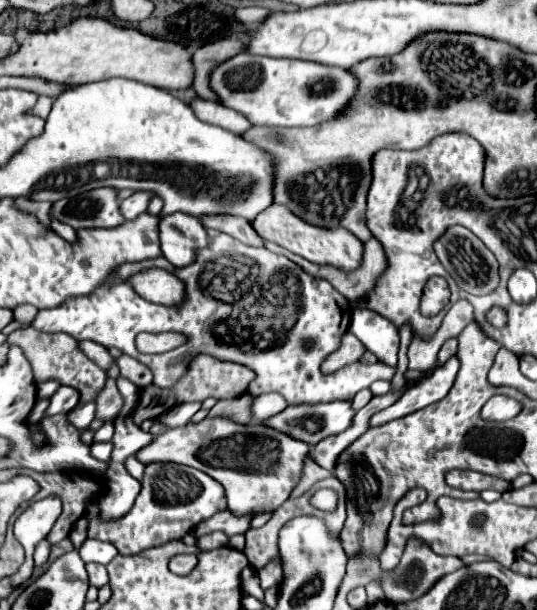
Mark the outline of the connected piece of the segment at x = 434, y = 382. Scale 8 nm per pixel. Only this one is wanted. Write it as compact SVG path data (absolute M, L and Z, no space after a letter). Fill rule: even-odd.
M454 355L442 367L438 367L431 376L410 385L392 407L384 409L382 413L376 413L372 417L370 425L376 427L376 425L382 425L382 423L406 417L406 415L410 415L418 409L424 409L424 407L440 401L450 391L458 369L460 369L460 361Z

